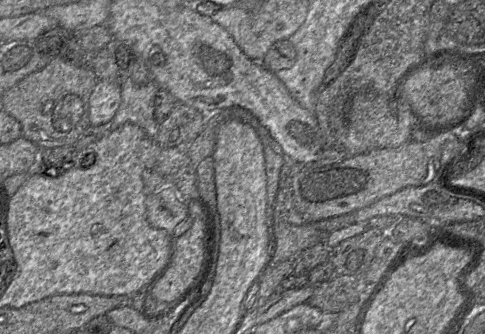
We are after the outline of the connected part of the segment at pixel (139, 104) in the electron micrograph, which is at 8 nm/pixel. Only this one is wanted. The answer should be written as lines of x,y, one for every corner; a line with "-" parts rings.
126,80
121,86
121,104
111,121
112,131
126,123
142,128
146,134
156,139
157,121
154,117
154,99
159,86
151,81
145,85

